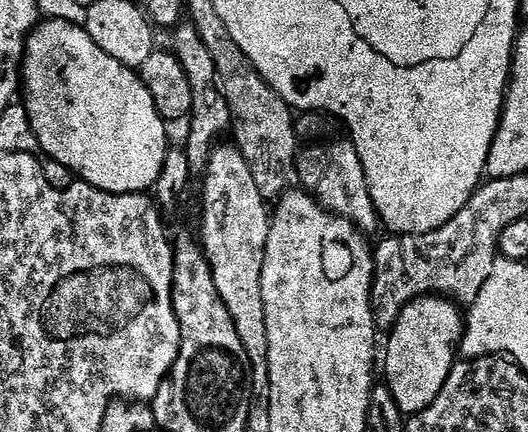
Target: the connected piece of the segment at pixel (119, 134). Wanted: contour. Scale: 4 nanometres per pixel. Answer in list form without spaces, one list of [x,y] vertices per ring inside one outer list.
[[[44,19],[42,22],[36,23],[35,27],[31,29],[30,35],[27,36],[25,47],[21,52],[21,92],[27,95],[25,116],[26,119],[31,119],[31,132],[35,135],[36,142],[43,147],[44,153],[42,155],[44,157],[53,159],[61,166],[65,166],[67,171],[78,177],[82,183],[91,184],[102,192],[129,194],[130,192],[146,193],[148,190],[154,189],[169,147],[169,141],[167,141],[168,125],[157,114],[157,110],[142,82],[139,81],[138,75],[132,69],[126,68],[121,62],[117,62],[117,58],[109,58],[109,54],[105,54],[105,50],[101,50],[89,38],[86,27],[67,24],[63,20]]]

